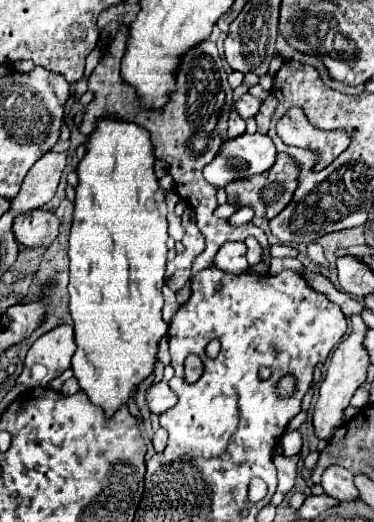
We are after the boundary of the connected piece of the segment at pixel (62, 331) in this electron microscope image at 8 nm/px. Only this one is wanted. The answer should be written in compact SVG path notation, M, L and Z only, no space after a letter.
M58 326L44 334L40 340L32 344L24 358L22 374L18 376L18 384L26 388L48 386L50 380L58 378L66 368L70 368L70 360L74 356L74 330L72 326Z

